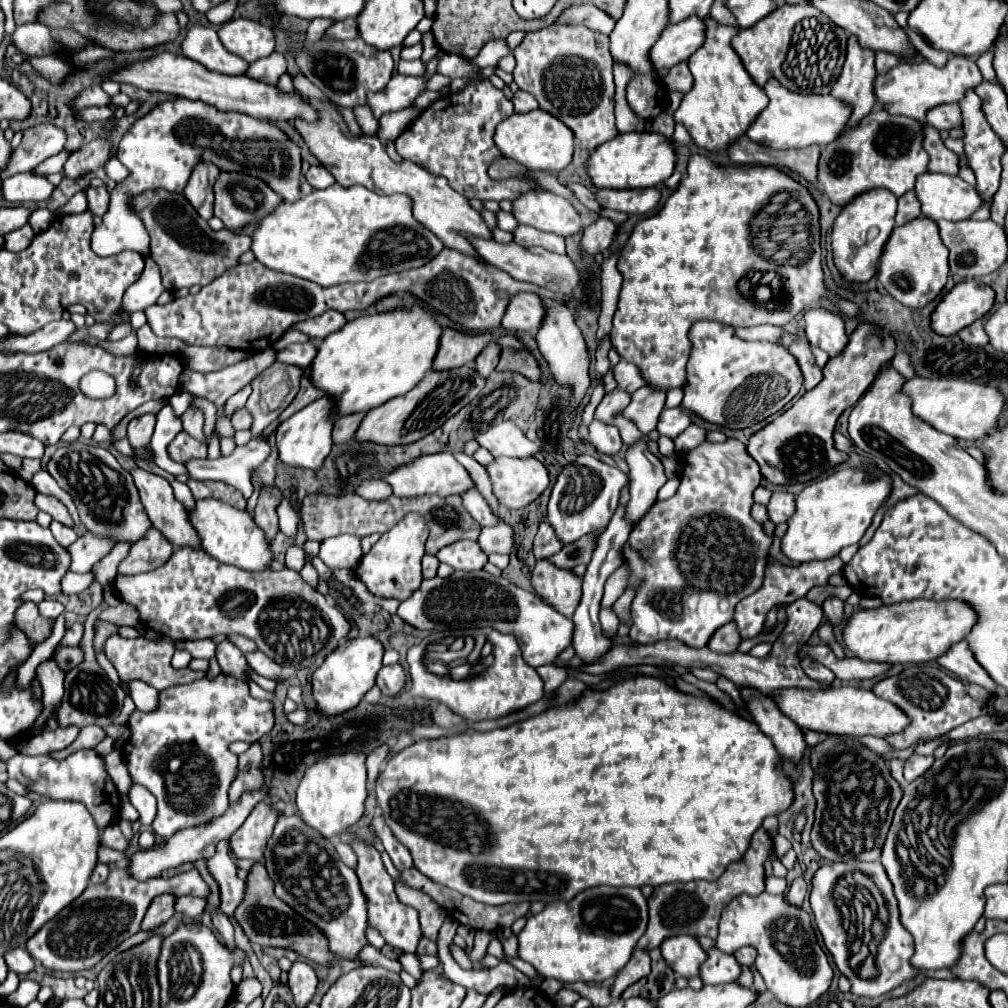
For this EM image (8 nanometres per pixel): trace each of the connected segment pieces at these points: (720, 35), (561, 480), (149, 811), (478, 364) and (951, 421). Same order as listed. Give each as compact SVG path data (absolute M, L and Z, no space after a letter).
M707 16L705 20L705 42L687 60L689 70L695 78L693 88L683 94L681 106L675 110L673 118L683 124L697 146L707 150L725 150L727 144L737 140L747 132L749 124L767 106L767 96L761 86L753 84L753 78L745 72L741 58L731 46L733 36L739 32L737 26L725 26Z
M589 454L577 456L577 460L567 464L557 476L557 482L549 498L549 510L547 510L549 524L555 528L557 536L565 544L575 542L583 534L605 528L617 508L617 500L625 482L627 476L619 468L609 466Z
M133 784L131 792L129 792L129 800L135 806L135 810L139 812L141 826L151 826L155 816L157 816L157 800L155 800L155 796L147 788Z
M487 344L487 346L483 348L483 352L481 352L481 354L477 356L477 360L475 360L475 370L477 370L477 374L479 374L481 378L487 378L487 376L495 370L497 360L499 360L499 348L497 348L497 344Z
M911 378L905 382L903 392L913 400L913 414L957 440L983 440L999 426L999 418L1005 406L1005 396L991 386L959 380L959 378Z

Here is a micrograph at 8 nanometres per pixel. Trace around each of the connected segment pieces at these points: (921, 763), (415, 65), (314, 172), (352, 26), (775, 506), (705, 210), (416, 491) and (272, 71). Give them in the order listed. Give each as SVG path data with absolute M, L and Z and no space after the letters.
M911 754L905 760L905 780L913 782L917 776L921 776L923 772L927 772L933 764L933 756L919 756L919 754Z
M401 60L397 66L399 74L407 74L407 76L423 76L425 74L425 64L421 60Z
M311 164L311 168L307 170L305 178L317 190L323 190L323 188L327 188L327 186L331 186L335 182L333 174L329 170L325 170L325 166L321 166L321 164Z
M347 18L343 22L335 22L333 26L329 26L323 34L325 38L333 38L333 40L349 40L349 38L357 38L357 22L353 18Z
M775 492L767 504L771 522L787 522L795 514L795 496L789 492Z
M695 154L689 160L687 176L679 182L679 188L667 198L663 208L655 216L645 218L635 226L627 244L621 248L621 258L617 262L617 268L623 274L623 286L621 286L621 294L619 294L617 312L615 312L615 318L613 318L613 330L609 334L611 344L621 354L623 360L637 364L641 368L641 374L645 374L645 380L649 382L649 386L659 388L659 390L667 390L669 386L681 388L686 383L686 364L689 360L689 350L691 350L689 330L699 320L715 320L715 322L731 324L731 326L759 326L759 324L785 326L799 312L817 306L819 300L823 300L823 298L831 300L831 304L835 308L839 308L839 312L847 318L859 318L861 316L861 308L855 302L841 298L839 294L831 292L823 282L825 274L823 274L823 268L821 268L819 206L817 206L817 202L813 200L811 192L803 184L793 180L789 174L785 174L777 166L717 166L707 156Z
M447 452L423 456L421 460L415 460L413 464L407 464L405 468L397 468L397 472L391 472L389 476L383 476L383 480L389 482L393 488L393 494L401 498L415 498L415 496L425 496L425 494L437 494L437 496L459 494L461 496L475 486L469 472L457 462L453 454L447 454Z
M273 52L265 56L263 60L257 60L249 66L249 78L267 82L267 84L277 84L279 76L287 72L287 56L283 52Z

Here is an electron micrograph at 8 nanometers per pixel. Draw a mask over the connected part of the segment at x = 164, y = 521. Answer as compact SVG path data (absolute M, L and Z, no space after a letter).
M135 468L135 470L131 472L131 476L133 476L133 480L135 480L135 486L137 486L139 496L141 496L141 504L145 506L145 512L147 512L151 524L153 524L175 548L185 548L185 546L189 546L189 548L193 548L193 550L201 550L201 540L199 540L199 534L197 534L197 530L193 528L191 520L189 520L189 512L187 512L187 508L185 508L181 502L177 502L175 494L173 494L173 488L169 486L169 482L167 482L165 478L161 478L161 476L157 476L157 474L149 472L149 470L143 470L143 468Z

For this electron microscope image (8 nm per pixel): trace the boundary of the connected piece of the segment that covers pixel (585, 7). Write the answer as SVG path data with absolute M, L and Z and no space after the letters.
M573 4L561 12L555 24L573 24L573 26L585 24L591 30L609 34L615 26L615 20L605 12L601 12L599 8L595 8L593 4Z

